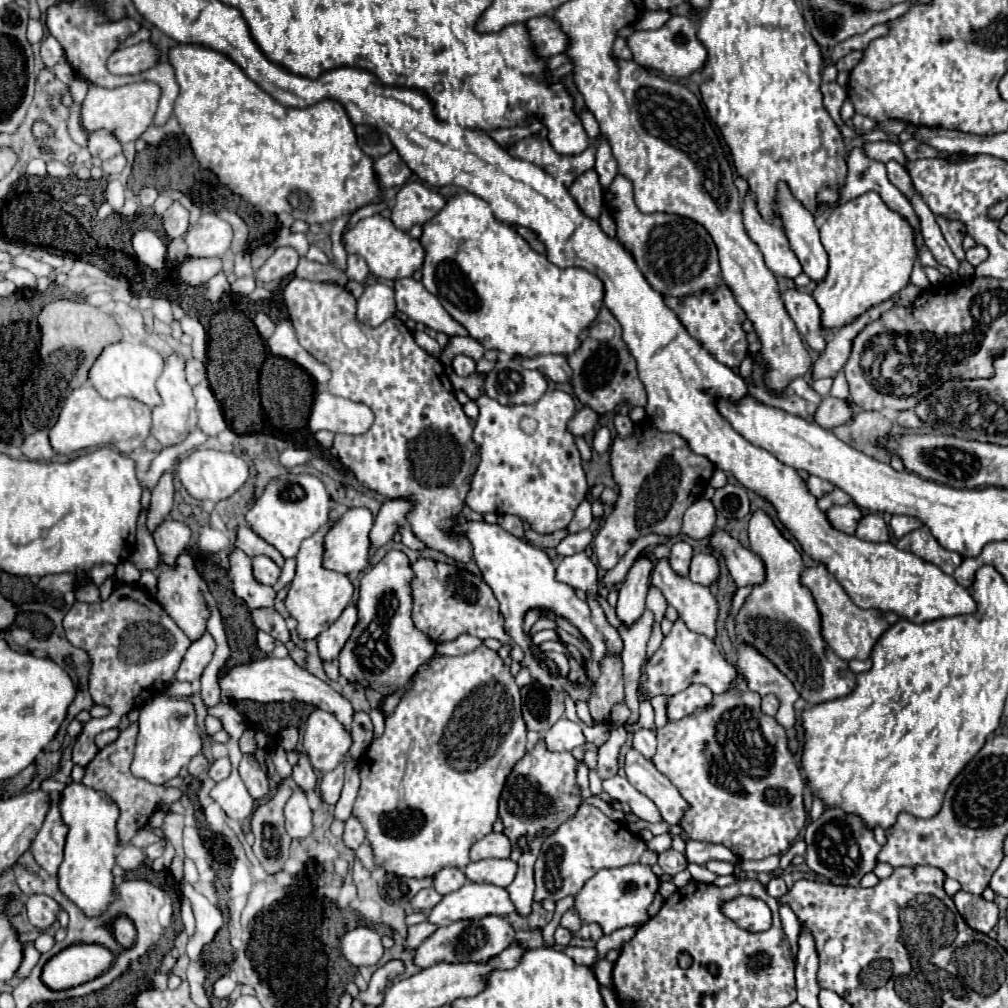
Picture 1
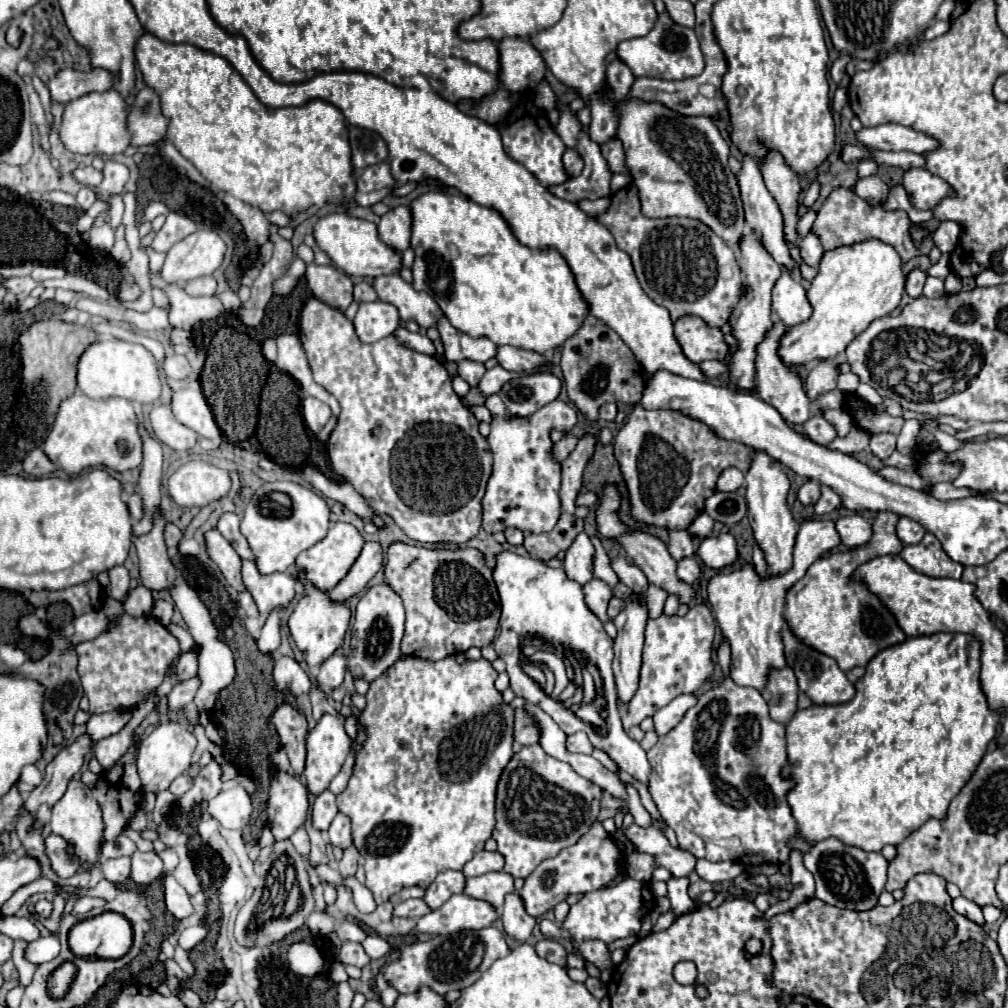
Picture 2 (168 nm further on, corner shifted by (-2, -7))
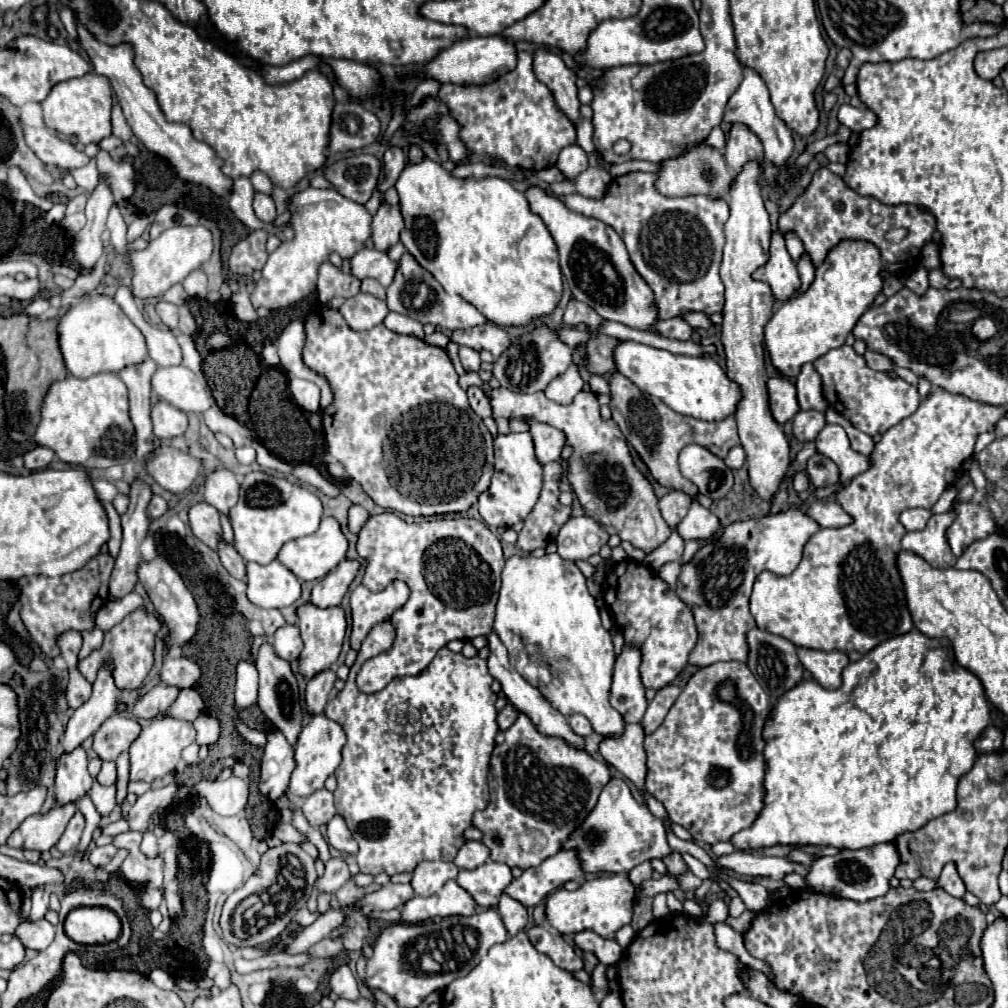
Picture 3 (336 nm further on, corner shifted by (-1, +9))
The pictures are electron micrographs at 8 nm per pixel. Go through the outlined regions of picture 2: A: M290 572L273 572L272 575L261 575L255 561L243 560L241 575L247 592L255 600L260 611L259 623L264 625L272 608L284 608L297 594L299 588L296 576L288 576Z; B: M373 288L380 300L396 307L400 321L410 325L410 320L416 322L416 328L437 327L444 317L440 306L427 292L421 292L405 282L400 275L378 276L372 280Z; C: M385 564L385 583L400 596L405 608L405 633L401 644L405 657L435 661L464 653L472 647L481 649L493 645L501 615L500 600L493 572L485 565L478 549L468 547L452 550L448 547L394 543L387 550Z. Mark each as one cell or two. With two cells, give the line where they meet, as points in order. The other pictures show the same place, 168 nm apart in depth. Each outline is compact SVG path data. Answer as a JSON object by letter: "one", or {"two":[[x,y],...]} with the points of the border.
{"A":"one","B":"one","C":"one"}

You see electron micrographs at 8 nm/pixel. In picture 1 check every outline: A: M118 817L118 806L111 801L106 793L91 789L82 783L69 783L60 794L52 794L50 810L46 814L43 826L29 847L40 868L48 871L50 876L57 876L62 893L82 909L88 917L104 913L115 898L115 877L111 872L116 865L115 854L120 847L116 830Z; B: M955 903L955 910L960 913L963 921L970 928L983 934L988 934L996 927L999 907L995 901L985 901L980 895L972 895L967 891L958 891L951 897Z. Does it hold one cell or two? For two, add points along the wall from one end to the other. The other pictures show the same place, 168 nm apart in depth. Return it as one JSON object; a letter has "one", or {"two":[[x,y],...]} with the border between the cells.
{"A":{"two":[[59,794],[57,806],[61,822],[66,827],[66,834],[57,875]]},"B":"one"}

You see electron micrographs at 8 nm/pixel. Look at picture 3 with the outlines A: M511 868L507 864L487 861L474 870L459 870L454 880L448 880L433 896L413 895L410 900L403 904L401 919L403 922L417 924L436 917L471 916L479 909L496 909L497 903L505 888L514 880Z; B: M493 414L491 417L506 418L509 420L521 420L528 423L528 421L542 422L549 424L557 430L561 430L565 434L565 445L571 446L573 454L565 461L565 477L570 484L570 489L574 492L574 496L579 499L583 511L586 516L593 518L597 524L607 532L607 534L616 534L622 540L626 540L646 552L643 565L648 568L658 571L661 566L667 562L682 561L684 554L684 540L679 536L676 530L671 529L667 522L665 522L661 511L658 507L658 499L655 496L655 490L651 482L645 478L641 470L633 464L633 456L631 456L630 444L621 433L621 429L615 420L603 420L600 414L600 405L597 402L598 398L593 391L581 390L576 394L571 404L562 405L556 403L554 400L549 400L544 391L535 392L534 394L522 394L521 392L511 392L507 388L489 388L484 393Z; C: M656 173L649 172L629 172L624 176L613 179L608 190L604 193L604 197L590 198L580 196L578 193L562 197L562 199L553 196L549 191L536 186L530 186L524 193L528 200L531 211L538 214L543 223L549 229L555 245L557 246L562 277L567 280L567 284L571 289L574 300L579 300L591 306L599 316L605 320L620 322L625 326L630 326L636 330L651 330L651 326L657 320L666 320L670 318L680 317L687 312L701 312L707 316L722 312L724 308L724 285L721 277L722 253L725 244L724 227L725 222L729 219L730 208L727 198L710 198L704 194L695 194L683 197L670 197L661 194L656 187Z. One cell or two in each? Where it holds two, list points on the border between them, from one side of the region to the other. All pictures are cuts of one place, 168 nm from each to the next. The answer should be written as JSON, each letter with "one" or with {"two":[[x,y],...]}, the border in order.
{"A":{"two":[[456,879],[474,901],[477,908]]},"B":{"two":[[672,529],[670,534],[661,543],[646,553]]},"C":{"two":[[562,199],[572,211],[599,219],[620,237],[630,263],[652,292],[658,319]]}}

